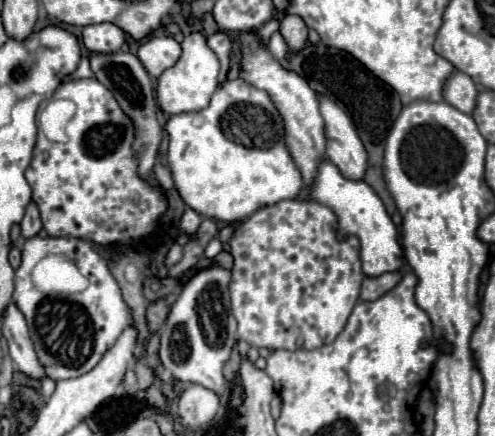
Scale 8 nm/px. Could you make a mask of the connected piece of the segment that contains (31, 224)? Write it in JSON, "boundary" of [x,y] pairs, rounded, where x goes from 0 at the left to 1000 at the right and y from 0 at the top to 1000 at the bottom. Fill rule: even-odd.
{"boundary":[[[69,463],[53,477],[53,491],[48,491],[48,505],[40,509],[40,523],[44,523],[48,546],[65,546],[81,532],[85,505],[81,505],[81,491],[77,491],[77,477],[73,477]]]}

